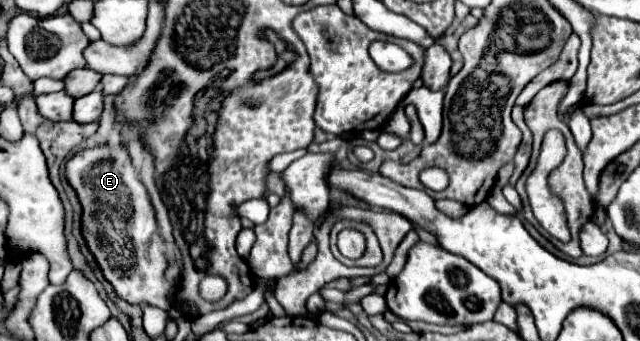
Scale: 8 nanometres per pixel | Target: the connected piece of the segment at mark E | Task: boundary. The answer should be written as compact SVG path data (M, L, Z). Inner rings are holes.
M93 147L77 153L67 163L67 179L75 187L79 201L83 205L83 235L87 239L87 245L91 253L95 255L99 267L103 269L103 275L107 281L113 283L119 297L127 299L129 303L151 303L159 309L169 309L173 301L173 283L165 281L163 271L167 267L165 257L165 243L157 235L155 215L153 207L149 203L145 187L135 177L129 153L125 147Z

